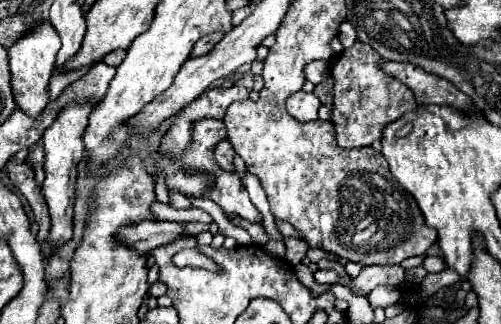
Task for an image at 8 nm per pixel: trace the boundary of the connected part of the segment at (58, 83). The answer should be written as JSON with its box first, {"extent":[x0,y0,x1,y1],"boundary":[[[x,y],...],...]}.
{"extent":[49,68,88,101],"boundary":[[[82,68],[82,70],[76,70],[62,75],[58,75],[61,73],[53,75],[49,83],[50,101],[55,100],[67,86],[81,78],[86,70],[88,70],[88,68]]]}

